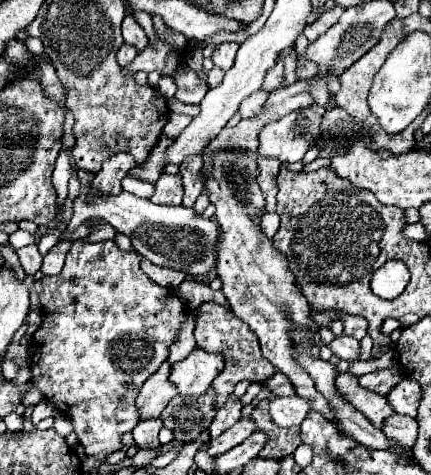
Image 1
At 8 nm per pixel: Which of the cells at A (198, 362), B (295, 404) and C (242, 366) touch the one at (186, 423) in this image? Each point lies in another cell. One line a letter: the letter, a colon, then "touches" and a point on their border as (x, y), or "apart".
A: touches (193, 395)
B: apart
C: touches (215, 396)

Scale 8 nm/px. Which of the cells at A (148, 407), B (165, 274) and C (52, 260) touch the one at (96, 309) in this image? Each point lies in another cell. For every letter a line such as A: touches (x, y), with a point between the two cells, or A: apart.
A: touches (141, 387)
B: touches (147, 275)
C: touches (62, 266)

